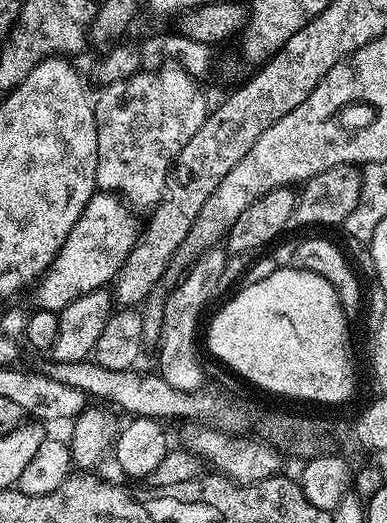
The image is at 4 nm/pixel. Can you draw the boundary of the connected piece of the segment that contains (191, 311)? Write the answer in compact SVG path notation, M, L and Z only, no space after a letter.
M223 249L208 250L188 268L180 284L164 303L164 316L160 330L160 368L158 374L170 384L171 388L185 391L197 390L205 385L204 370L200 367L200 358L196 355L196 321L204 310L204 305L212 298L212 293L220 286L220 277L224 274Z

